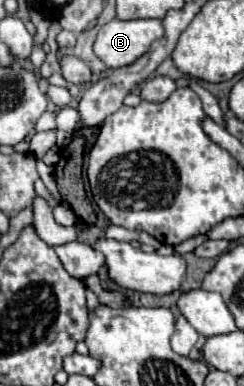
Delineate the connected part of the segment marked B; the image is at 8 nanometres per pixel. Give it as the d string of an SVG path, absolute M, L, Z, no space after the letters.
M117 20L99 28L95 54L109 68L123 68L147 54L151 44L163 36L161 20Z

